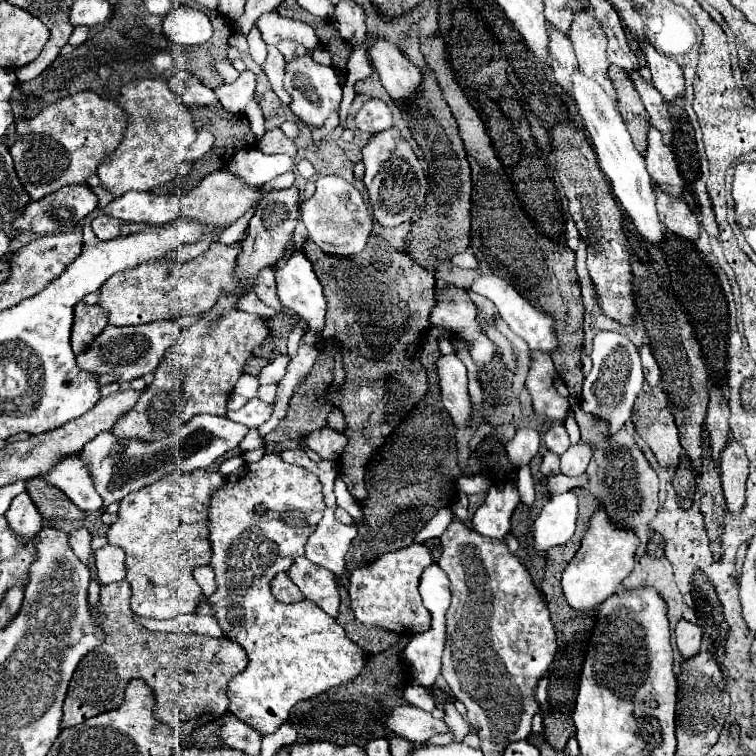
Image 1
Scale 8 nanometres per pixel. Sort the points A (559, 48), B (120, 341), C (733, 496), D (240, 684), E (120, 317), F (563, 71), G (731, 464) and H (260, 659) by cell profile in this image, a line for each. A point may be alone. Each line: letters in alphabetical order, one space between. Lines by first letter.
A F
B
C G
D H
E

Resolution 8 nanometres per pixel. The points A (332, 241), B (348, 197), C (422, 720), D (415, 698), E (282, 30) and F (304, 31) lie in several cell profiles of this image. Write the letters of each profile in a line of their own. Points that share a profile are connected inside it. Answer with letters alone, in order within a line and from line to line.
A B
C
D
E F

